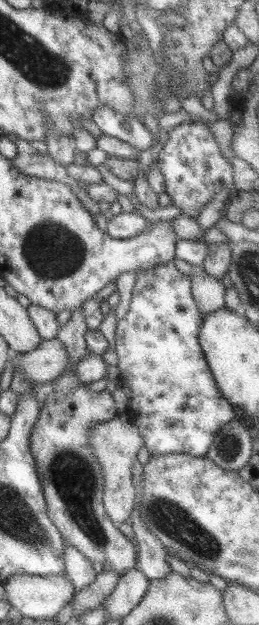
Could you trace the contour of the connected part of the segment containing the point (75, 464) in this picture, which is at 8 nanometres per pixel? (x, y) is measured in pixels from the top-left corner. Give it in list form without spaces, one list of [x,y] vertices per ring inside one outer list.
[[[78,384],[67,394],[50,392],[42,401],[28,434],[28,450],[34,458],[46,513],[65,543],[72,545],[92,563],[98,562],[122,575],[135,565],[134,542],[110,521],[104,511],[103,469],[92,455],[89,444],[91,429],[117,414],[112,396],[105,389],[94,392],[85,384]]]

